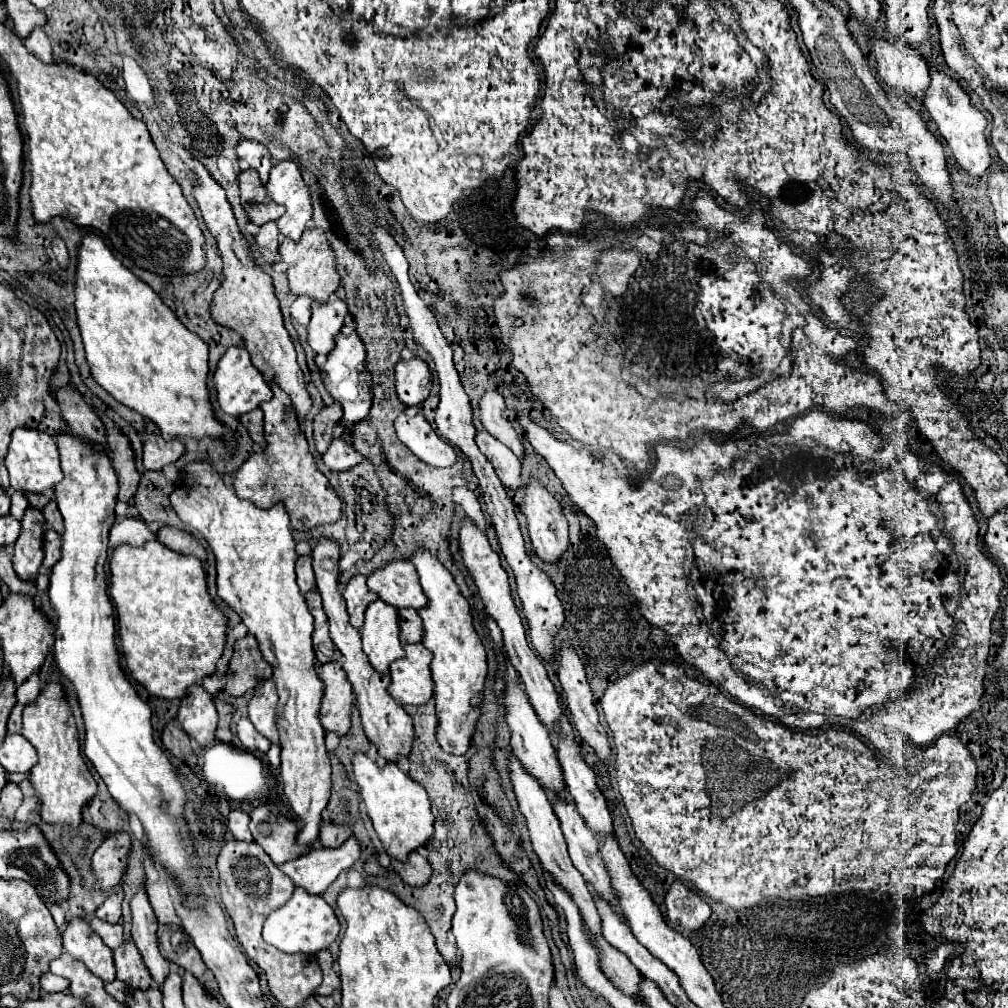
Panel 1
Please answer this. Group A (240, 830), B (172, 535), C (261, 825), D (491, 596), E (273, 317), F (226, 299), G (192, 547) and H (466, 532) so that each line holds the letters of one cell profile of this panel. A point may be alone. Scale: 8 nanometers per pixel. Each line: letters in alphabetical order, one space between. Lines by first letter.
A
B G
C
D H
E F

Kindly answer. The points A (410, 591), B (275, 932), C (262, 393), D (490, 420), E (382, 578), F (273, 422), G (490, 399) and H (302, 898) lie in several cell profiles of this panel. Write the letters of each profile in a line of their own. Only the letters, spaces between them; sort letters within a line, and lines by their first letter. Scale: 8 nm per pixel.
A E
B H
C
D G
F

